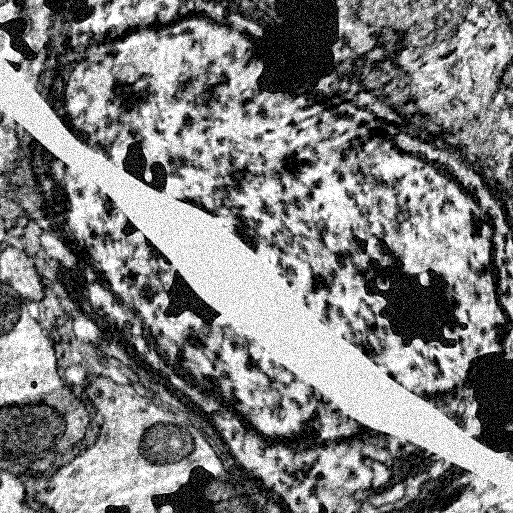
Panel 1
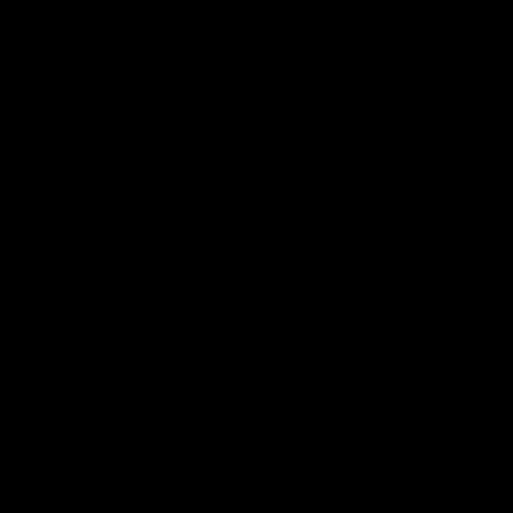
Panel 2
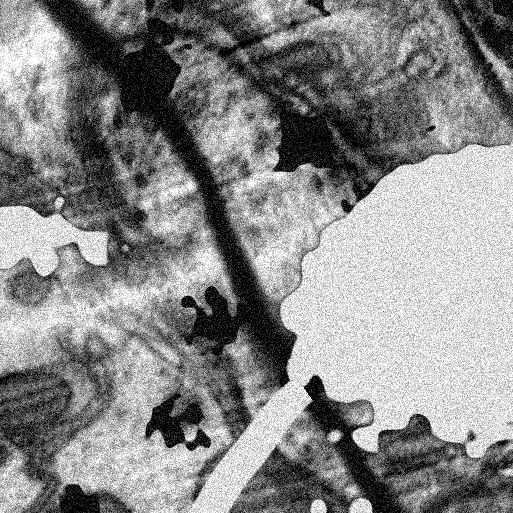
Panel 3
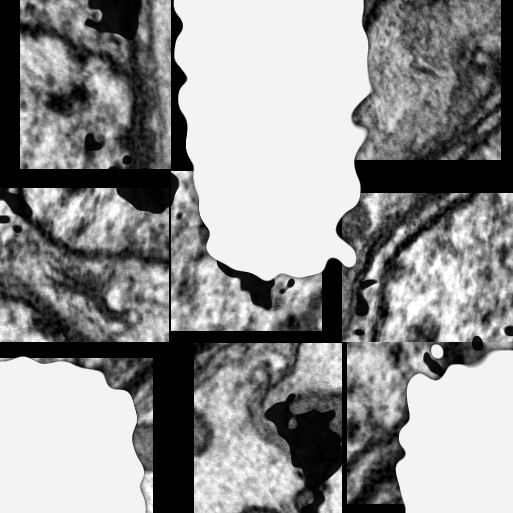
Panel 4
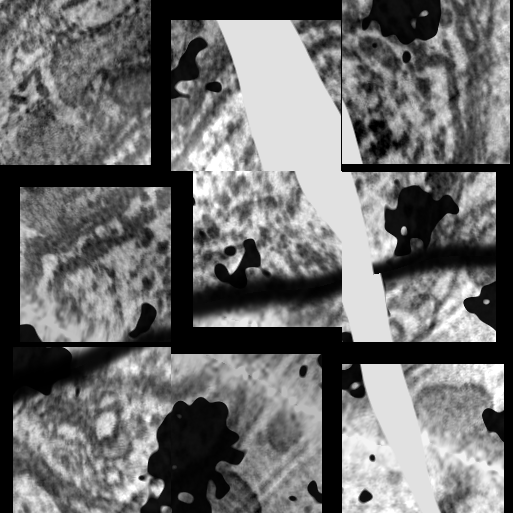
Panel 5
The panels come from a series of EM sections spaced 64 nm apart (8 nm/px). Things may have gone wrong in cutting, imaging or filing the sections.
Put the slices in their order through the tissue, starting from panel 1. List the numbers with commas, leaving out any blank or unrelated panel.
1, 4, 3, 5

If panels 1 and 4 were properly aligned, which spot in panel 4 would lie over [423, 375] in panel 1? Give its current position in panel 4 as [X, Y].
[99, 236]

